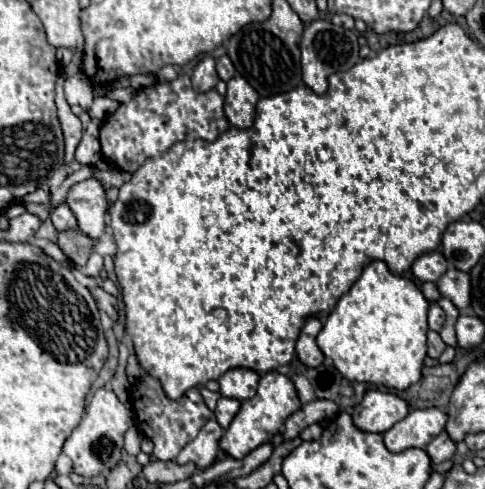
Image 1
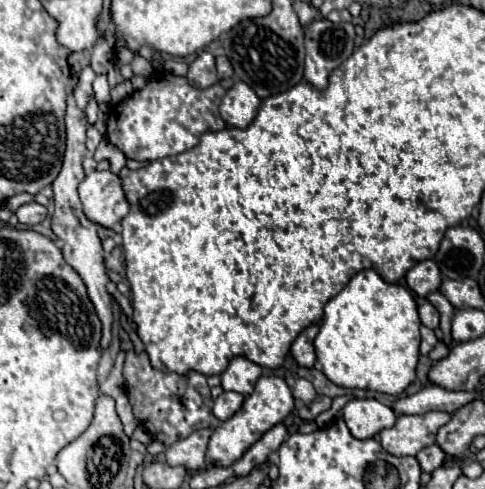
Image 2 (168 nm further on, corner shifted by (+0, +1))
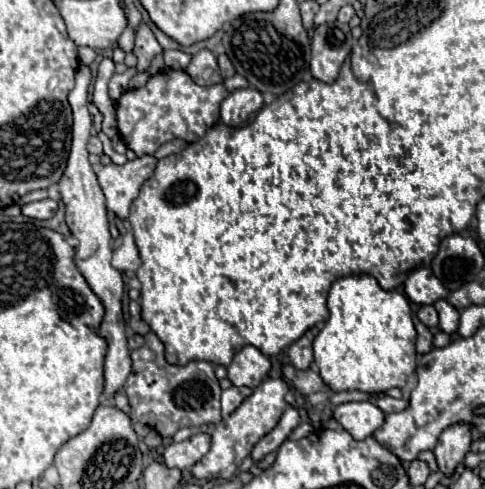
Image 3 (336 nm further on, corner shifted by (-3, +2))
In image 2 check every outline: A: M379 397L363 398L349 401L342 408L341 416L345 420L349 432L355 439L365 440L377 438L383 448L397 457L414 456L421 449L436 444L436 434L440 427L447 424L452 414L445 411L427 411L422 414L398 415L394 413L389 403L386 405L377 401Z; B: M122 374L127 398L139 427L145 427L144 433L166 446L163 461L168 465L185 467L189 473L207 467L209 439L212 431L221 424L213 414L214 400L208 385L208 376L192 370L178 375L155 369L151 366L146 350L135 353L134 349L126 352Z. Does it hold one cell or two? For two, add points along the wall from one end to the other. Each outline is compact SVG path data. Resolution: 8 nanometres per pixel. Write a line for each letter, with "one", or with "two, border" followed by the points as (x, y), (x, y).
A: two, border (399, 415), (394, 423), (387, 428), (383, 428), (377, 437)
B: two, border (211, 431), (207, 427), (199, 428), (166, 447)

